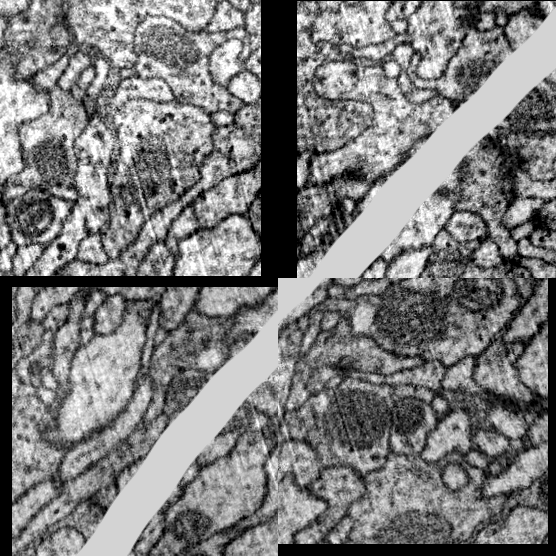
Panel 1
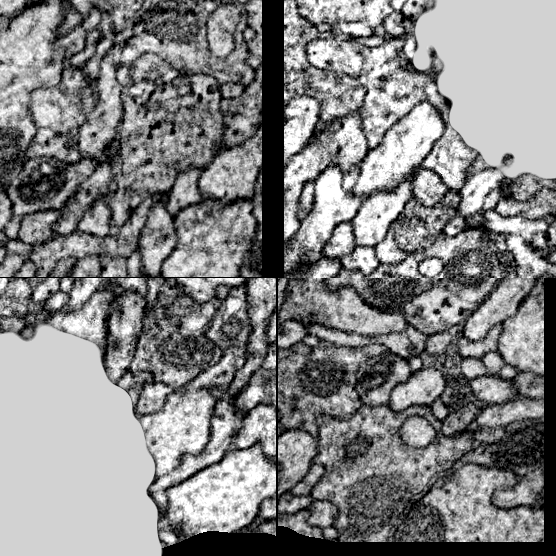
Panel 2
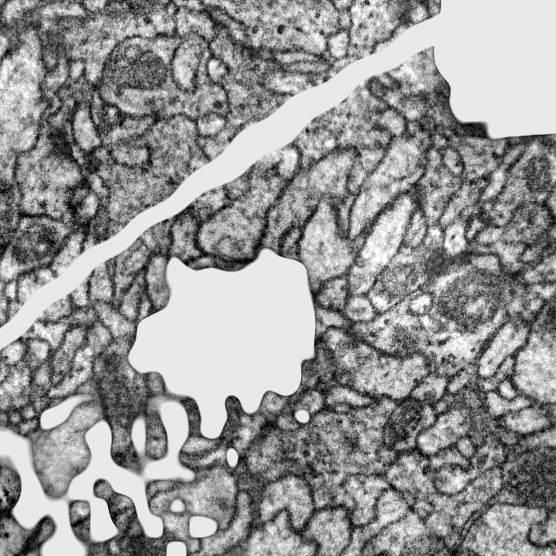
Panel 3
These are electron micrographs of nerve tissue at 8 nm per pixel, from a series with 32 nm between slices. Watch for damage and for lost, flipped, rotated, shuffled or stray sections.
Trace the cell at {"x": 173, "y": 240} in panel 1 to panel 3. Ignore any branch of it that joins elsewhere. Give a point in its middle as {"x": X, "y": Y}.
{"x": 183, "y": 249}

